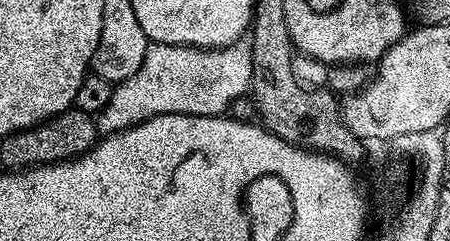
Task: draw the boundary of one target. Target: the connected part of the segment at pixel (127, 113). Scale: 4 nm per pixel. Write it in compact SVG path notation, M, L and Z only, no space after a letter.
M243 38L226 48L189 48L183 44L151 43L144 54L144 62L132 78L114 85L108 106L97 113L99 133L122 132L126 128L160 114L192 114L220 116L233 100L244 97L252 82L252 50L249 39Z

